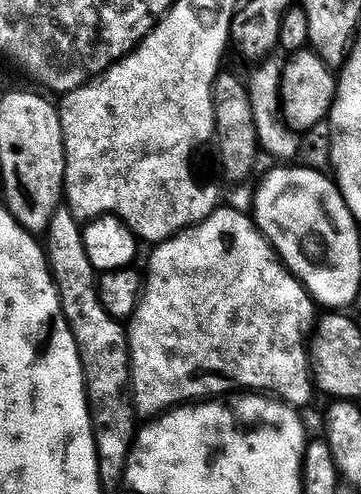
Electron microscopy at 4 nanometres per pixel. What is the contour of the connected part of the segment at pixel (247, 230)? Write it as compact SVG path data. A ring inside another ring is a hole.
M221 206L212 215L205 218L201 224L193 224L191 228L185 228L171 240L165 240L164 243L155 245L151 252L152 257L148 260L148 277L147 274L143 277L142 291L139 294L135 312L132 313L130 323L126 328L128 350L132 362L130 395L134 401L137 417L156 418L162 412L159 404L165 404L163 407L171 410L191 401L193 399L191 396L196 392L192 379L199 372L209 372L212 376L225 376L226 379L241 384L244 387L241 389L244 390L259 390L264 394L275 394L284 403L291 404L293 408L304 410L304 407L312 400L312 392L314 393L310 352L306 347L306 332L304 336L304 323L312 316L314 301L309 296L308 289L278 259L275 248L268 243L264 233L256 227L253 217L243 212L236 212L231 206Z

